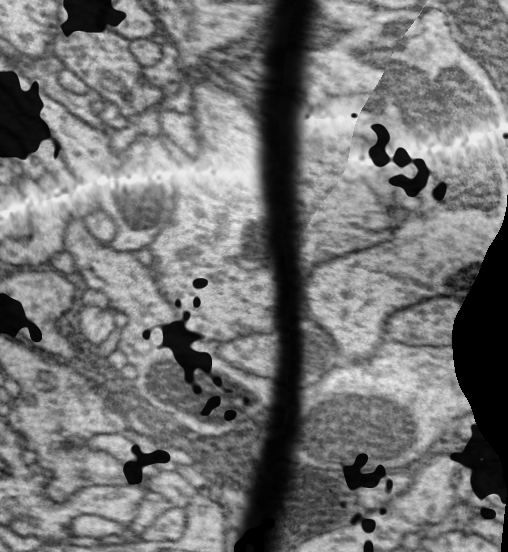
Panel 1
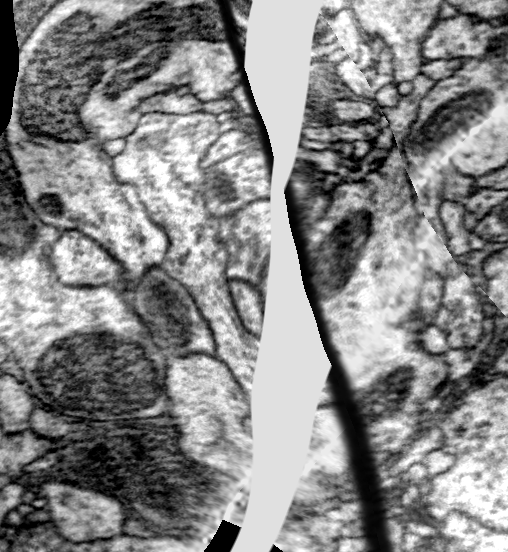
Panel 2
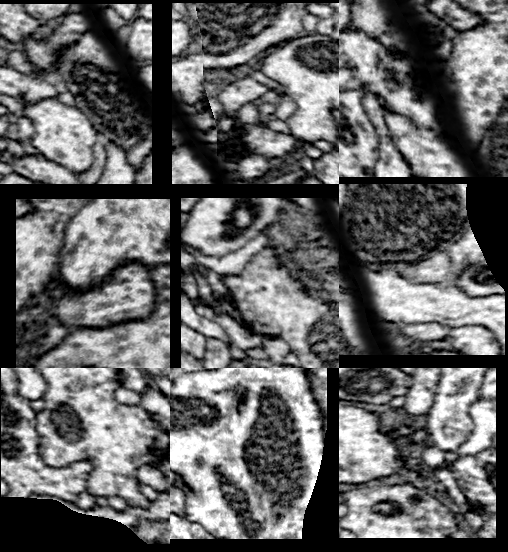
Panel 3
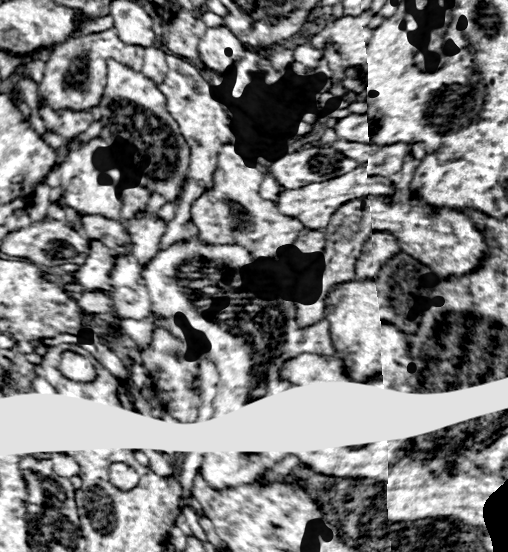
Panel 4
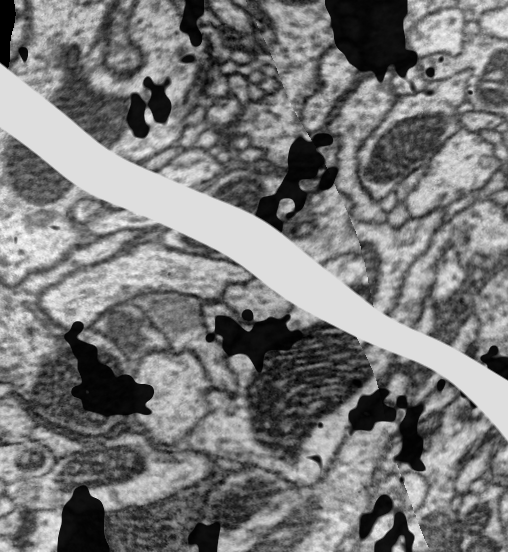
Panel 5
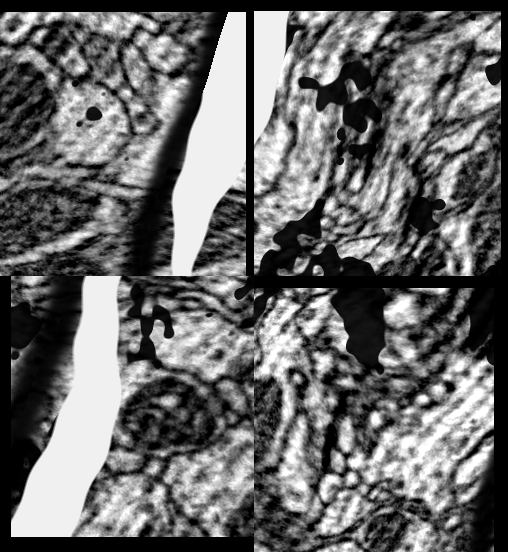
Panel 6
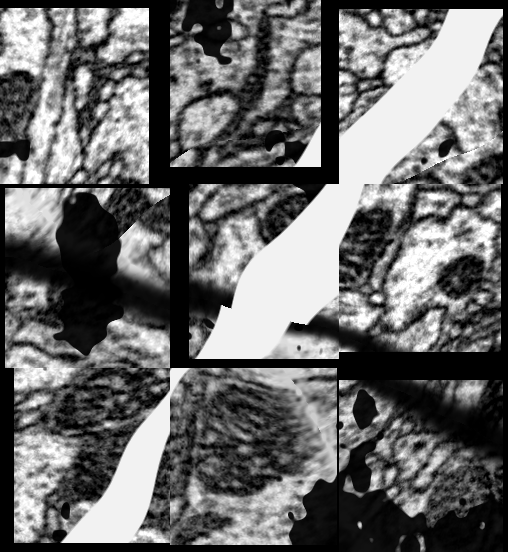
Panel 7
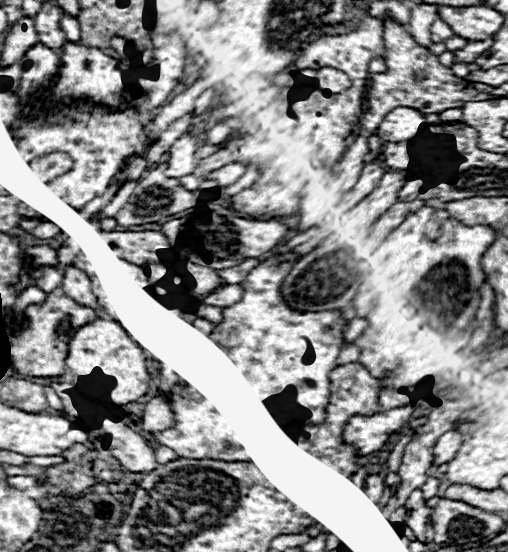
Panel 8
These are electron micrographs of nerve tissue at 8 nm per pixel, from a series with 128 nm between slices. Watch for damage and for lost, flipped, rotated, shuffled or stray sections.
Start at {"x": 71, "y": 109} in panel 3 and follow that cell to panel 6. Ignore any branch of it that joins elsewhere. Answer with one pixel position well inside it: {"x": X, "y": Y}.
{"x": 131, "y": 513}

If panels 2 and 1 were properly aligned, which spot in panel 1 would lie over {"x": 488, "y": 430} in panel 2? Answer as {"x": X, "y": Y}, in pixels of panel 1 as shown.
{"x": 76, "y": 414}

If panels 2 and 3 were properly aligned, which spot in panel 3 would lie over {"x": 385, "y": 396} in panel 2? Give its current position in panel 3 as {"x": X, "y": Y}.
{"x": 348, "y": 142}

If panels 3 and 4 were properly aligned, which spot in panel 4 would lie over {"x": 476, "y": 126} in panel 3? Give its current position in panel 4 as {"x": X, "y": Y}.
{"x": 361, "y": 238}

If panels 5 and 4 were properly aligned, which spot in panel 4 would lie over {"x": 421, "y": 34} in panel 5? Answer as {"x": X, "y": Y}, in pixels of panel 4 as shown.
{"x": 151, "y": 27}

